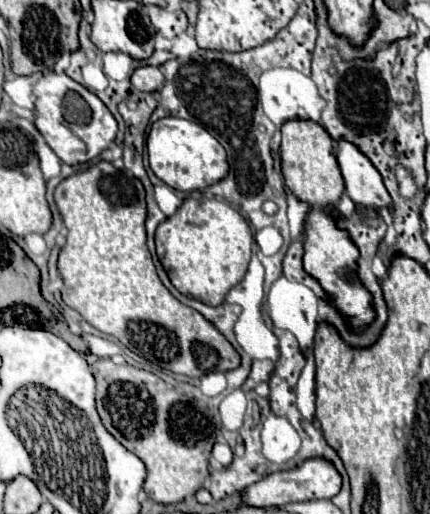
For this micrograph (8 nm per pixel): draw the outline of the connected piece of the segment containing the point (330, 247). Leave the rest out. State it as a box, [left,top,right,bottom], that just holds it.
[280,122,374,328]

